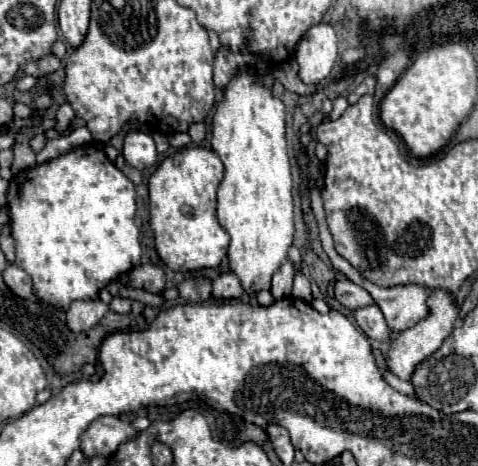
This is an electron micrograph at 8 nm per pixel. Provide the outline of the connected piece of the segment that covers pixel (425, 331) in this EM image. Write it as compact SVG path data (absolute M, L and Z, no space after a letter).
M443 288L431 290L431 294L427 298L427 308L429 308L429 316L427 318L423 318L421 322L417 322L413 328L397 334L393 338L393 342L391 342L387 364L389 364L391 372L397 374L401 380L409 380L411 374L413 374L413 370L415 370L415 366L419 362L423 362L429 354L433 354L443 344L443 340L451 334L455 320L459 318L459 304Z

